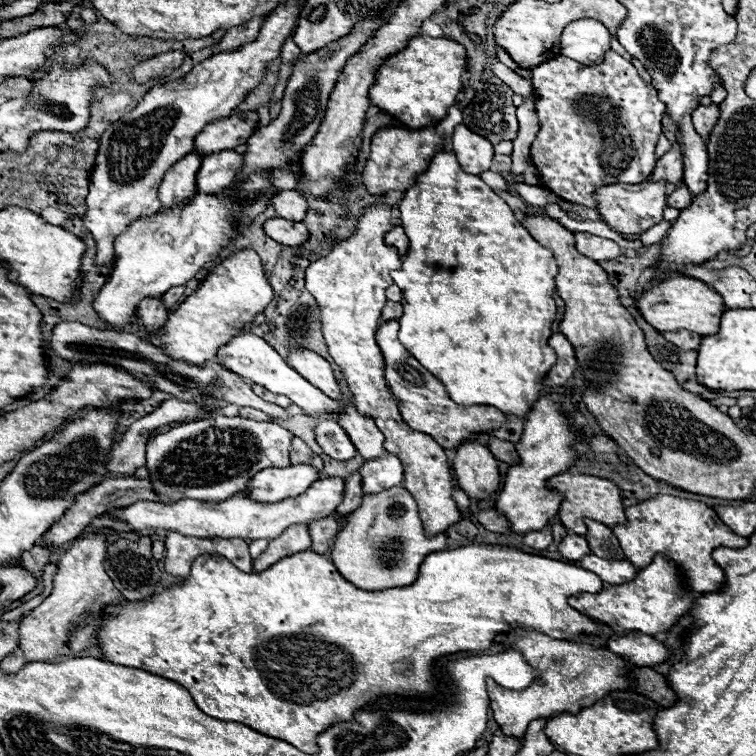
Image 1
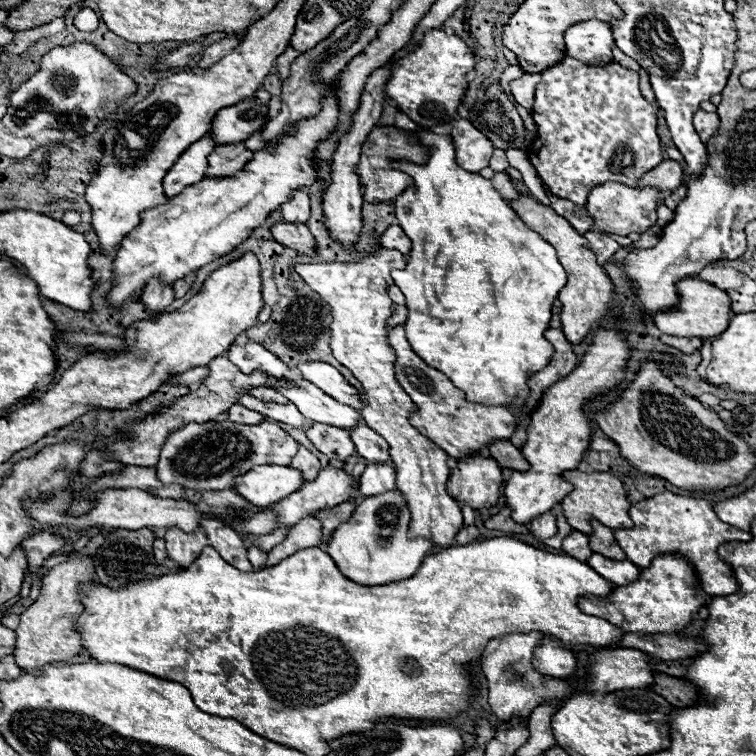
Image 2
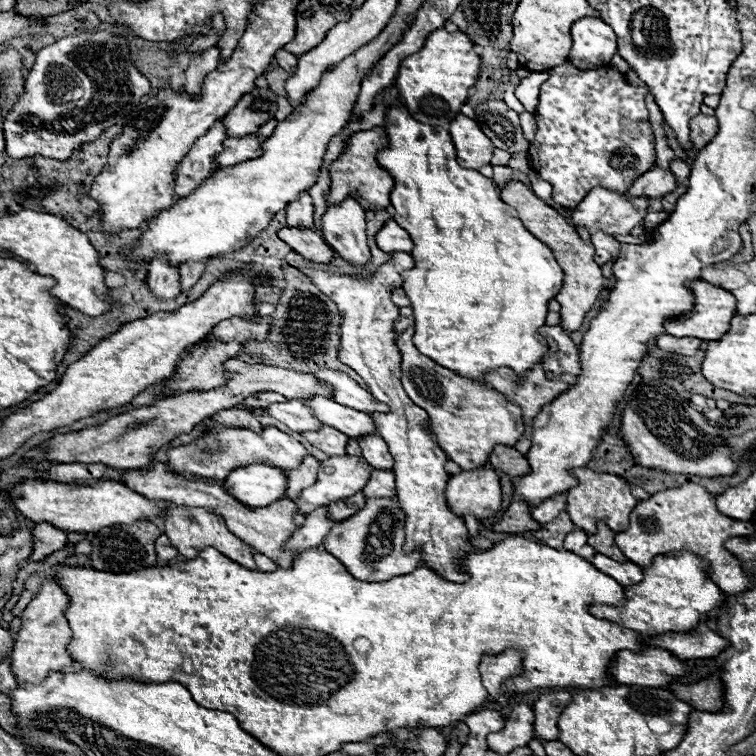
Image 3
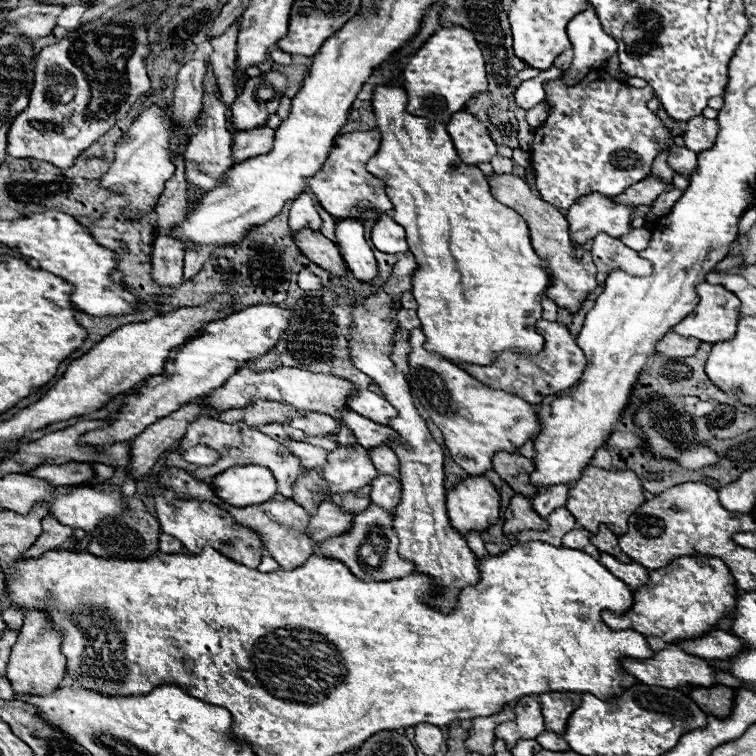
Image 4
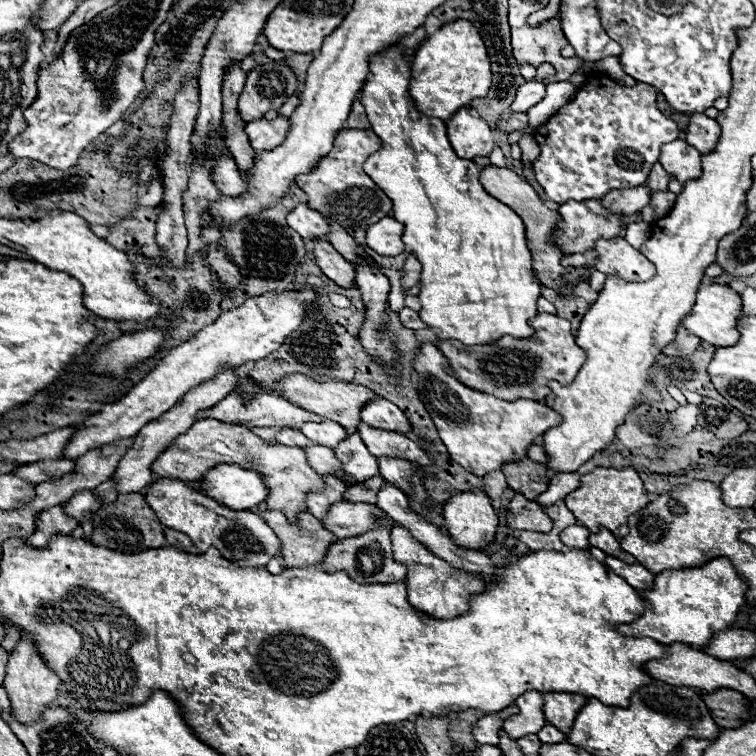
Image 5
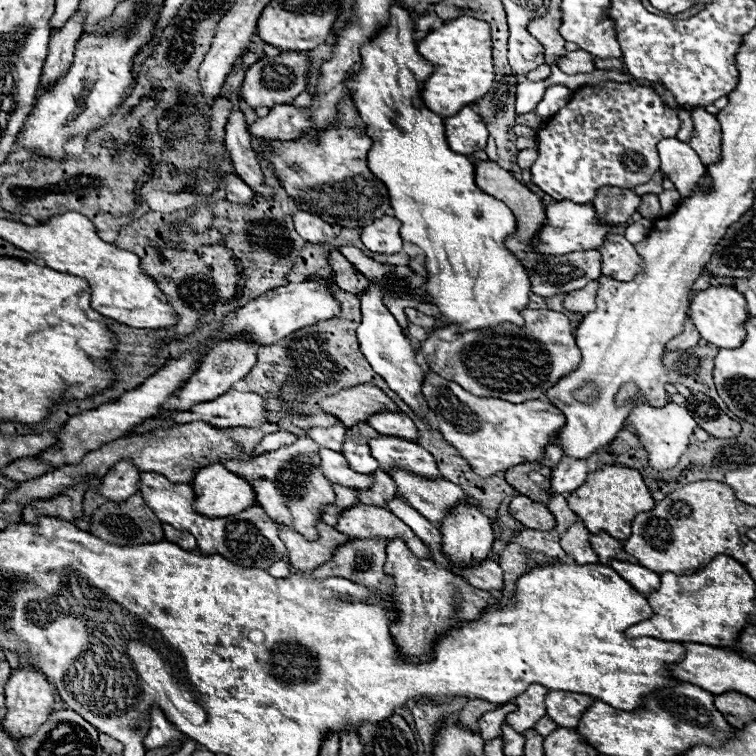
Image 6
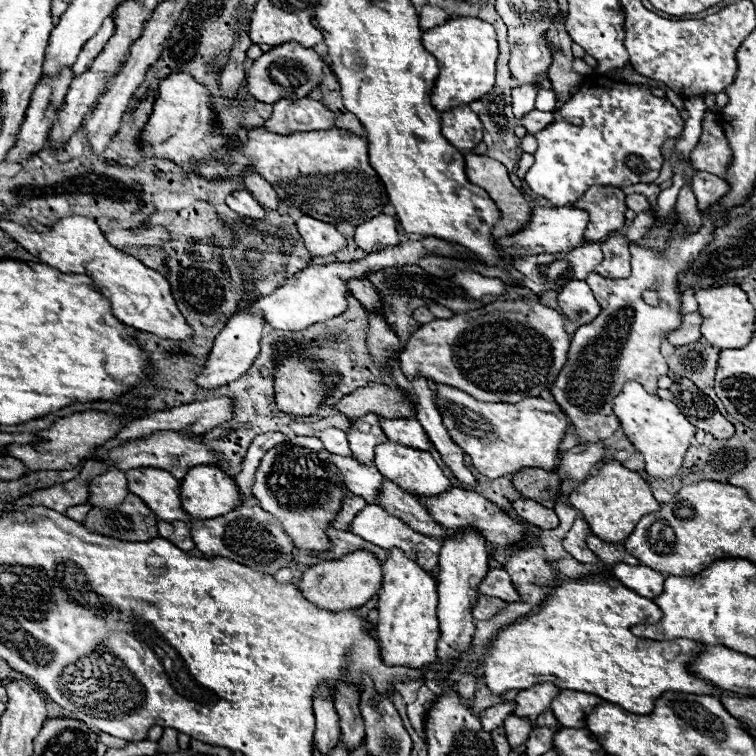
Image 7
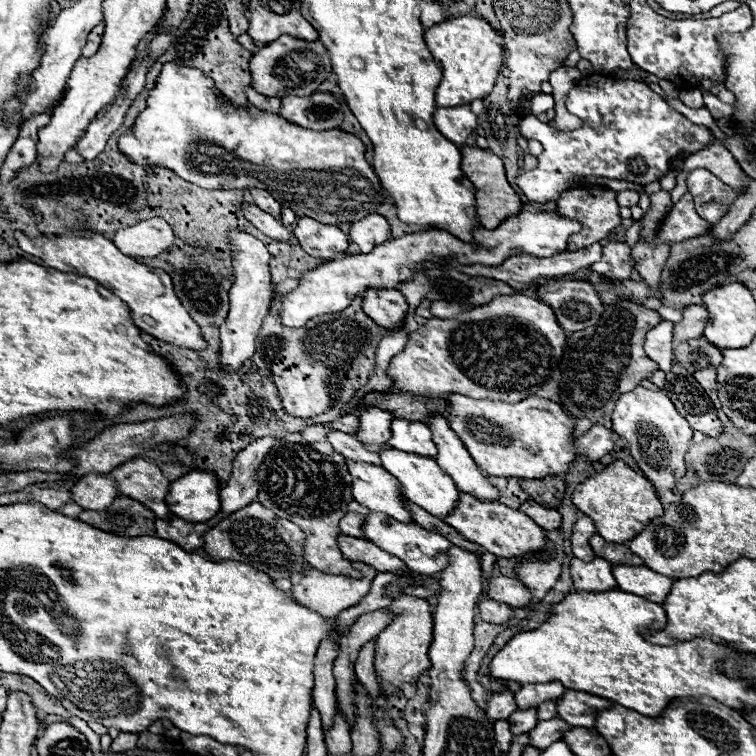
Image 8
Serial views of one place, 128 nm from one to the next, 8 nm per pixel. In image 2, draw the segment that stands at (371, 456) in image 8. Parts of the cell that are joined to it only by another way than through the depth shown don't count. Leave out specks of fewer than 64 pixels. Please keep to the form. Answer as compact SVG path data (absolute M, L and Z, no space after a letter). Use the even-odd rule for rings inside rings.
M244 392L240 398L238 398L238 404L254 410L254 412L260 412L272 420L278 420L278 422L284 422L284 424L290 424L290 426L296 426L296 428L304 428L306 426L306 418L298 412L298 408L288 402L288 404L276 404L276 402L262 402L254 396L250 396L248 392Z

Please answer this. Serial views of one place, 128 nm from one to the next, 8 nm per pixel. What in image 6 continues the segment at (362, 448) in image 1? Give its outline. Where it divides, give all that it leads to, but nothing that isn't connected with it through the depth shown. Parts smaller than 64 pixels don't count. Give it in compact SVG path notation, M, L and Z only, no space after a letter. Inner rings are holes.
M402 468L390 470L388 474L396 482L398 494L430 522L442 522L452 506L468 500L460 486L444 478L426 480L424 476L414 476L414 472L402 472Z

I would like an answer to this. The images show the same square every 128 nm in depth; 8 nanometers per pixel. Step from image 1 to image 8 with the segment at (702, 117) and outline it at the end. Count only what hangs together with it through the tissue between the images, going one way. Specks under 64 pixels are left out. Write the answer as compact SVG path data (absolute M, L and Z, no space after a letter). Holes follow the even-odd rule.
M712 140L710 146L690 154L686 158L686 166L684 172L688 170L696 170L696 168L706 168L712 174L716 174L724 184L732 186L736 192L742 192L746 188L746 184L750 182L750 178L744 174L744 170L740 168L740 164L734 160L734 156L730 154L730 150L720 142L720 140Z

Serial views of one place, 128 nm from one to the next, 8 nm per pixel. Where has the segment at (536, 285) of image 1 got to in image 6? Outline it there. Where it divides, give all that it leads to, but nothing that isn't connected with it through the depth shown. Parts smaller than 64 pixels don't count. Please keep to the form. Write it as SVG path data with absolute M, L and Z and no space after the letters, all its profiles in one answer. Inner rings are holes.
M396 4L390 8L390 24L370 40L370 44L362 46L362 70L346 82L348 88L352 88L352 100L366 124L366 132L374 140L368 152L368 168L388 188L394 216L402 222L402 240L420 246L426 254L426 272L430 276L424 288L432 304L440 310L440 320L444 320L444 324L456 324L460 332L494 328L502 322L522 326L524 318L520 312L528 306L532 284L522 262L504 246L504 240L516 232L516 218L504 202L488 196L476 186L474 164L466 156L450 150L442 116L424 106L420 86L432 72L432 64L416 50L410 14Z

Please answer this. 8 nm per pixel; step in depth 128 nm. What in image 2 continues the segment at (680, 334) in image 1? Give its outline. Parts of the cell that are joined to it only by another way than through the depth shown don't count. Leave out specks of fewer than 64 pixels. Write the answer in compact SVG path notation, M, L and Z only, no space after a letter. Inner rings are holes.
M662 334L660 340L662 340L664 344L668 344L668 346L678 348L680 352L686 352L686 354L696 352L696 350L702 346L702 340L700 340L700 338L680 338L680 336L668 336L668 334Z

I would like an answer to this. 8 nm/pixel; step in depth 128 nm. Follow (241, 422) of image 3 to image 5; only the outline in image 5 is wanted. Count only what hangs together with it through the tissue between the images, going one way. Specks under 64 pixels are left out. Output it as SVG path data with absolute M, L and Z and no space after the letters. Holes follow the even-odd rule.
M212 418L196 420L186 434L178 436L172 442L172 446L166 448L164 454L152 464L152 472L156 472L158 476L166 476L166 478L194 482L194 480L200 480L206 474L206 470L216 468L218 464L240 464L244 468L262 472L264 482L270 488L266 506L270 510L282 510L290 522L296 520L298 512L306 510L306 504L304 504L306 494L322 490L322 486L324 486L320 474L316 474L312 468L308 470L304 448L272 444L272 442L266 442L266 440L258 438L256 434L252 434L252 430L246 426L224 424L224 422L212 420ZM228 426L230 426L230 444L226 442Z

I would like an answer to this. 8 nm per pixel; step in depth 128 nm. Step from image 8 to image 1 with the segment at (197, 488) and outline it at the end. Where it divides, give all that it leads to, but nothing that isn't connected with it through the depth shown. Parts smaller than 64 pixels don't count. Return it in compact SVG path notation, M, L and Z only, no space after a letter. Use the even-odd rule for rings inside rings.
M310 464L266 468L248 482L246 494L256 502L280 502L292 496L300 496L310 484L318 480L320 472Z

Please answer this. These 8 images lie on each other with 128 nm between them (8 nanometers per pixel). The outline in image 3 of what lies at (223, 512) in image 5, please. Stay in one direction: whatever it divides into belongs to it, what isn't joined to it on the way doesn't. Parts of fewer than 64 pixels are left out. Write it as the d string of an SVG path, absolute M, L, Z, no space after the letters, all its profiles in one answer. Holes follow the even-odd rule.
M168 504L166 508L166 530L164 534L170 538L170 544L178 550L180 556L184 556L186 560L196 558L206 546L216 546L216 550L220 550L226 558L238 562L244 568L254 570L254 560L252 560L252 548L248 544L244 544L240 538L236 538L234 534L228 532L226 522L222 516L208 512L204 508L188 508L188 506L176 506L176 504Z

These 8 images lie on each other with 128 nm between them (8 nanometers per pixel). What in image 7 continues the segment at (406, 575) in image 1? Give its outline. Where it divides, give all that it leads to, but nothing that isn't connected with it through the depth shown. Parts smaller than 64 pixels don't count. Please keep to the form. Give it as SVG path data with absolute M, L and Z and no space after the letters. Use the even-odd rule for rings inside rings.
M354 550L340 560L328 560L328 562L318 562L310 566L302 580L300 580L300 590L302 594L314 602L320 608L326 610L350 610L350 608L360 608L370 600L372 596L378 594L382 582L382 562L376 556L370 556L370 552Z

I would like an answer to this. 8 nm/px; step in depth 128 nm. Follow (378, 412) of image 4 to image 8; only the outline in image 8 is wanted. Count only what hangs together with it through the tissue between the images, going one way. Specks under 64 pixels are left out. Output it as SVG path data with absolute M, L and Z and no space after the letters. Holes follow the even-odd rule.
M392 420L390 424L392 438L390 446L402 452L420 454L420 456L436 456L436 446L432 442L430 428L424 422L408 422L408 420Z

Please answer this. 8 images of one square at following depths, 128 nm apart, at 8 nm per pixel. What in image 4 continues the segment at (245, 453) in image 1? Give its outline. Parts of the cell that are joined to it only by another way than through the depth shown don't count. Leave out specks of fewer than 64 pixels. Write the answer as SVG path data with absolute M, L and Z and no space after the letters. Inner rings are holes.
M286 440L284 442L286 448L290 448L290 452L302 462L302 466L306 468L320 468L326 464L326 450L318 448L318 446L310 446L306 442L294 442L294 440ZM198 444L198 446L194 446L194 448L188 448L188 450L182 454L182 458L184 458L186 462L190 462L190 464L196 464L196 466L212 466L214 462L220 460L220 454L218 454L216 450L212 450L212 448L208 448L208 446Z

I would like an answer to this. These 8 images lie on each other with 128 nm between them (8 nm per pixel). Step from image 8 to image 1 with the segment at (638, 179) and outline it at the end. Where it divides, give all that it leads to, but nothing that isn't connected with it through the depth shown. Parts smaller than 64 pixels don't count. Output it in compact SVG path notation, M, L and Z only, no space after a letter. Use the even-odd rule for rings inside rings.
M608 50L604 54L604 62L598 66L582 66L566 56L558 56L532 68L532 84L536 92L540 132L532 142L530 158L548 190L566 202L596 208L594 192L598 188L616 182L640 184L642 180L648 180L656 164L654 148L662 132L660 124L666 104L658 100L658 92L640 78L628 60L614 50Z

